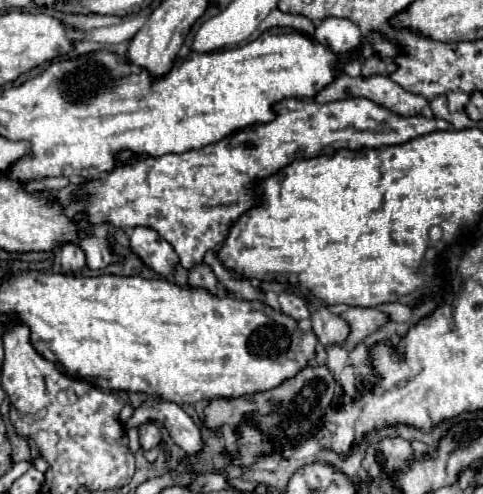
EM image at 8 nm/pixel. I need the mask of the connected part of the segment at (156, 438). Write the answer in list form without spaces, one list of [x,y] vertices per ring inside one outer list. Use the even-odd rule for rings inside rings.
[[[145,422],[139,426],[139,444],[143,450],[151,450],[161,444],[161,428],[153,422]]]

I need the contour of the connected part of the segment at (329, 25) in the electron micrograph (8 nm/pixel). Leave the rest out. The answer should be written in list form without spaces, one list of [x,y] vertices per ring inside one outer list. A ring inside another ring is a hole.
[[[325,18],[315,28],[315,40],[323,42],[329,50],[335,50],[335,54],[347,54],[347,50],[355,50],[355,46],[363,42],[363,36],[351,20]]]

